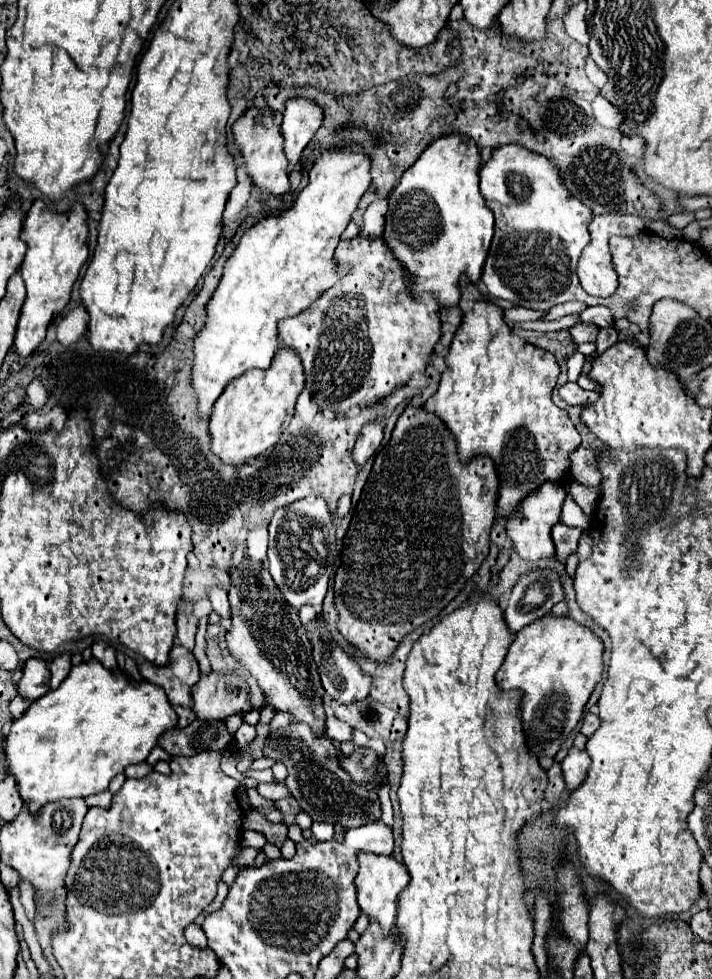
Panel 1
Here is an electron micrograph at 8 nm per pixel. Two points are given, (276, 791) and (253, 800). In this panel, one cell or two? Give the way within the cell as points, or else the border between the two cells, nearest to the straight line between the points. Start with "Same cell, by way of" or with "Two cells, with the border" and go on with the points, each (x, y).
Two cells, with the border (257, 788), (259, 795), (263, 797), (263, 799), (268, 799), (269, 801), (274, 802)

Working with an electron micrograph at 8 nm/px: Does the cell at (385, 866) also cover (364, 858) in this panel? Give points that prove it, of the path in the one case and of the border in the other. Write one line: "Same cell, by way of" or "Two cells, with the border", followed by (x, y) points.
Same cell, by way of (375, 863)

